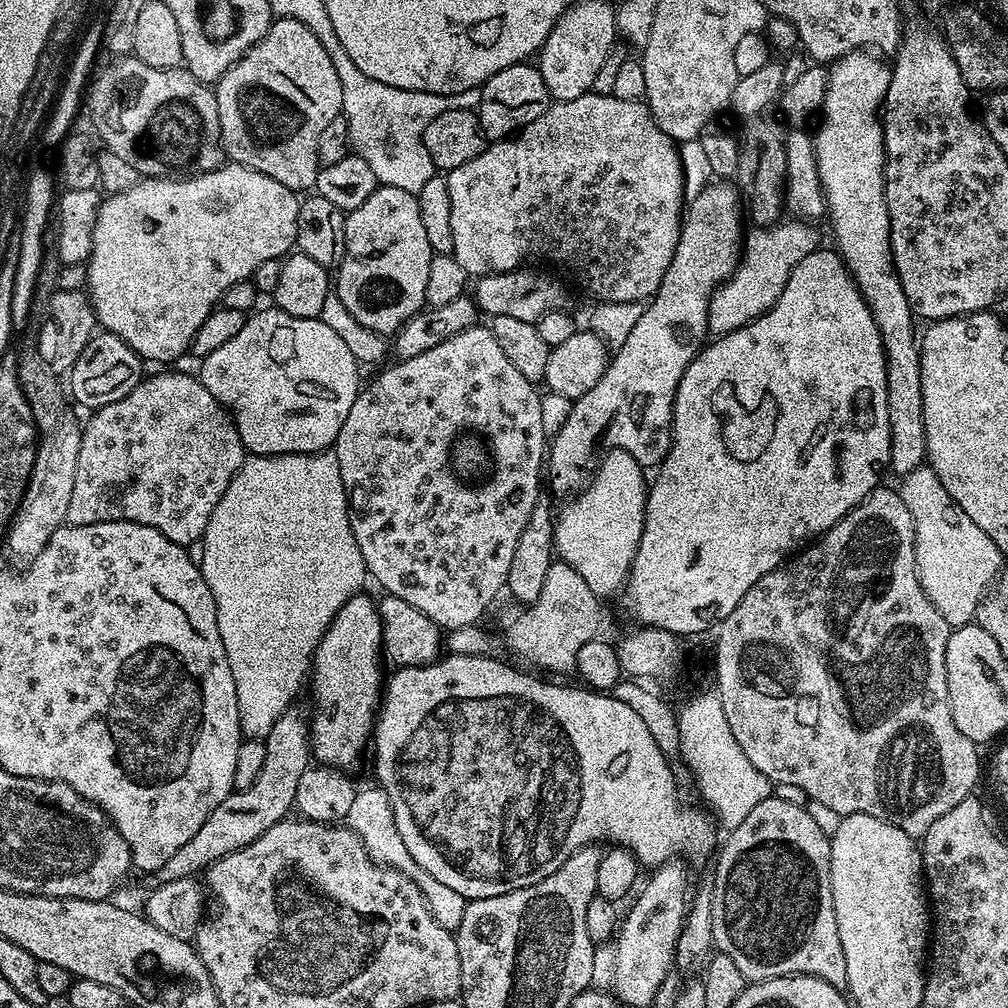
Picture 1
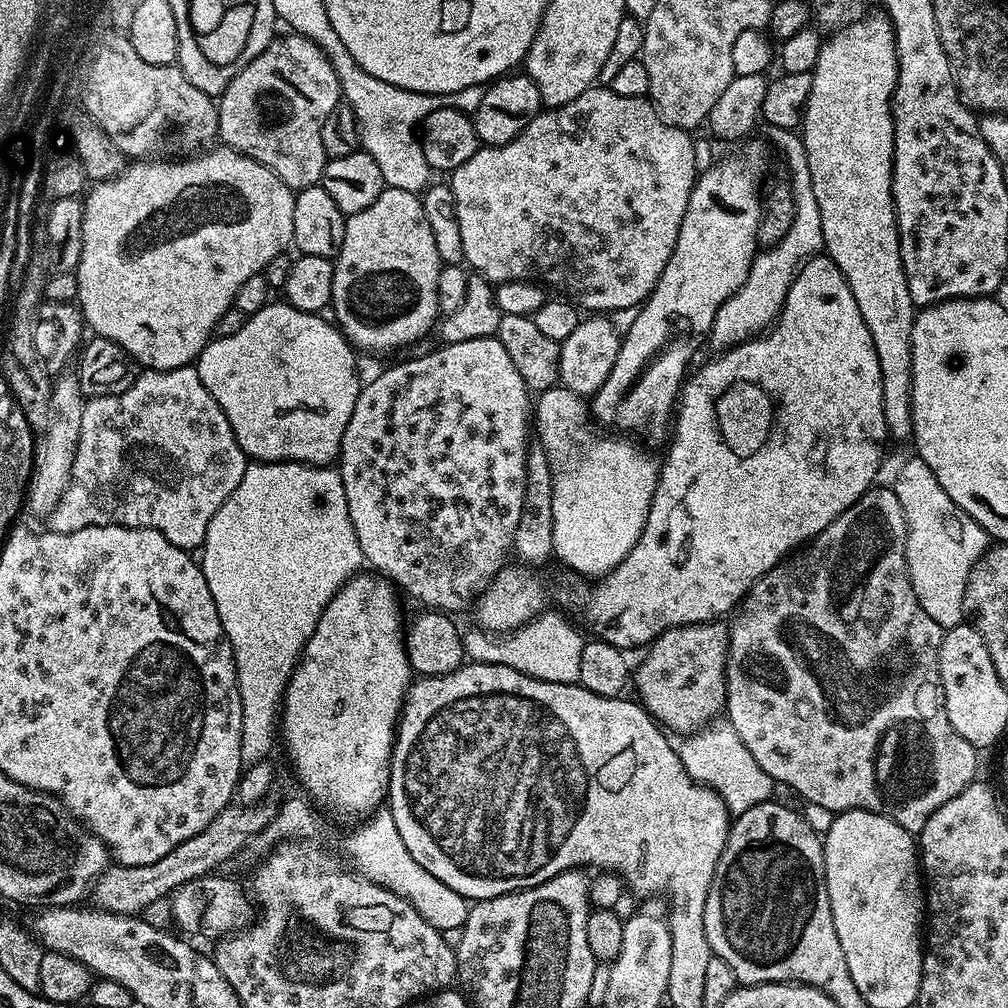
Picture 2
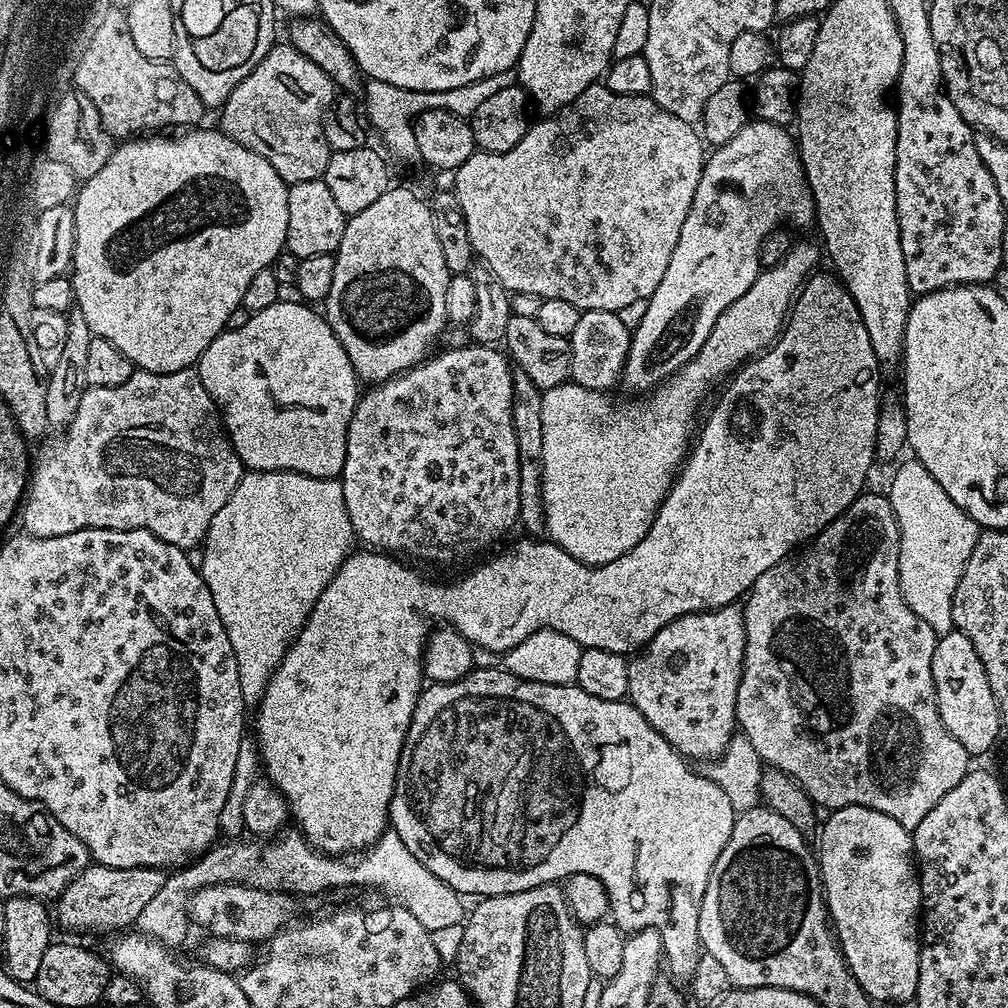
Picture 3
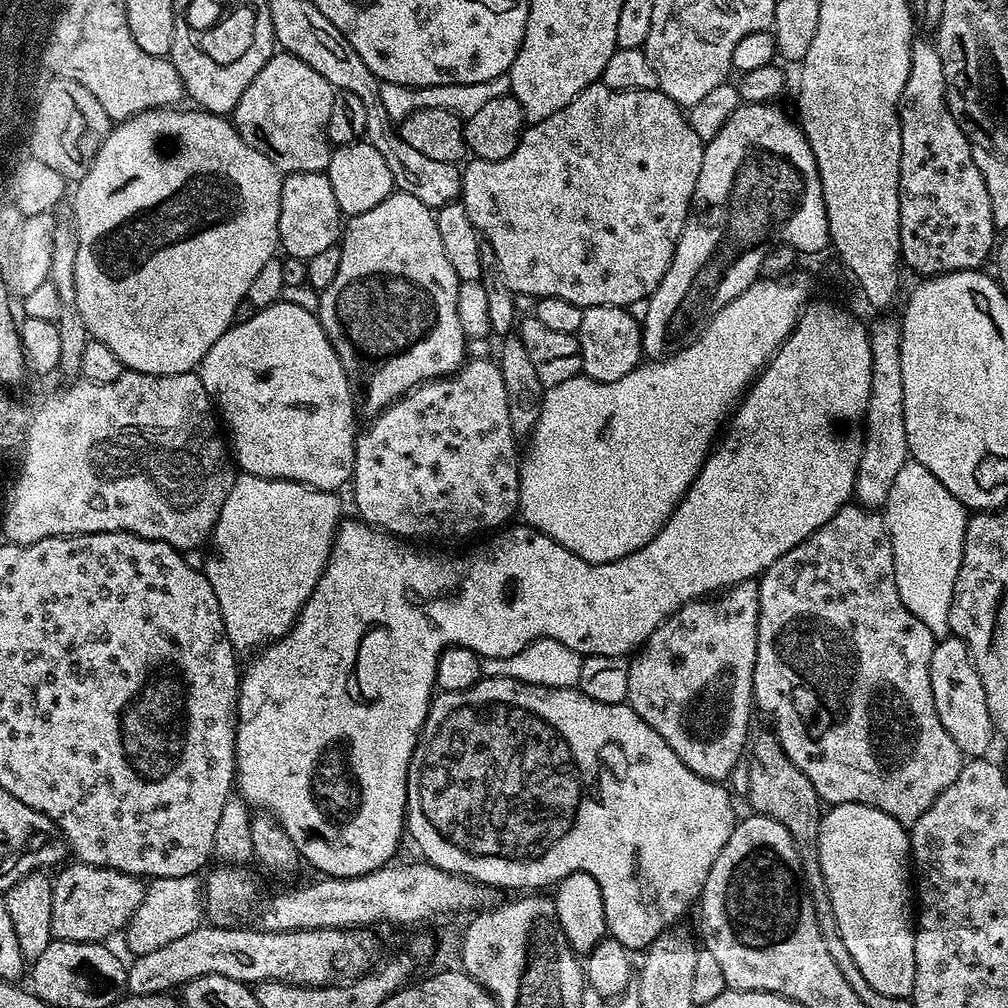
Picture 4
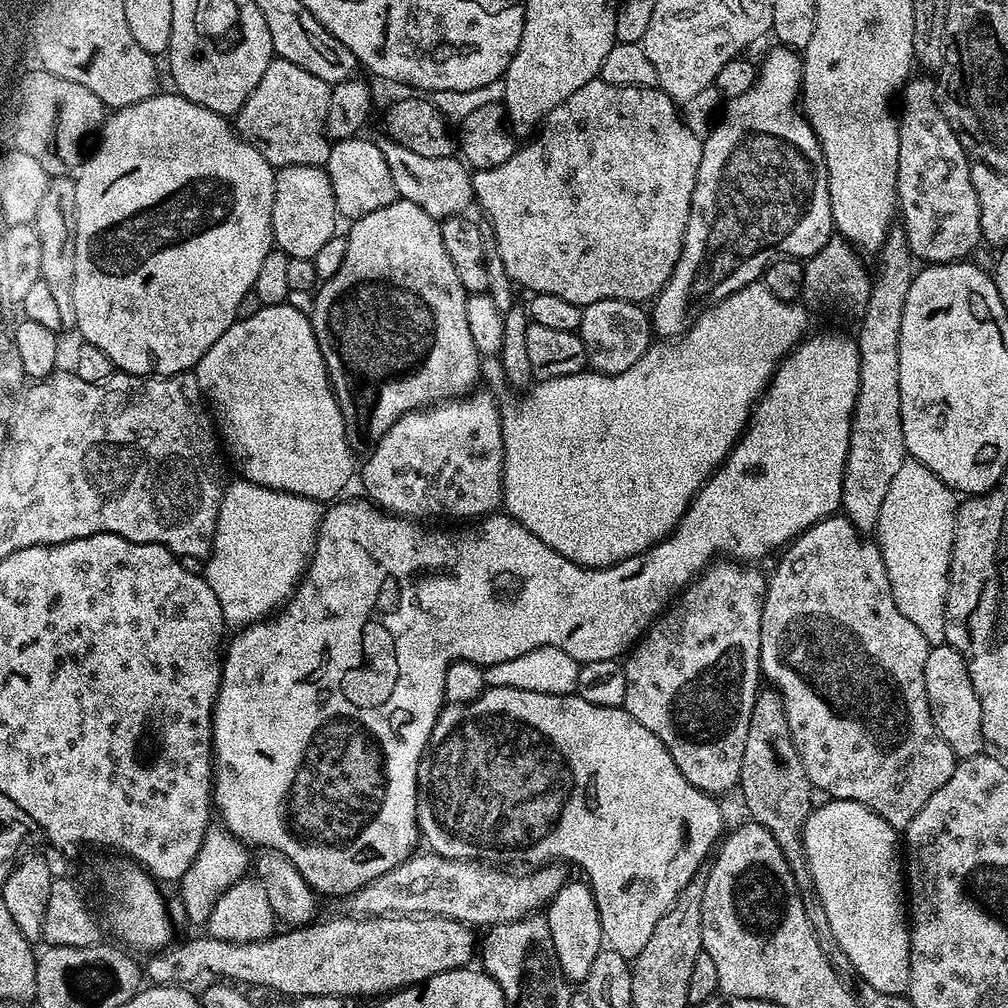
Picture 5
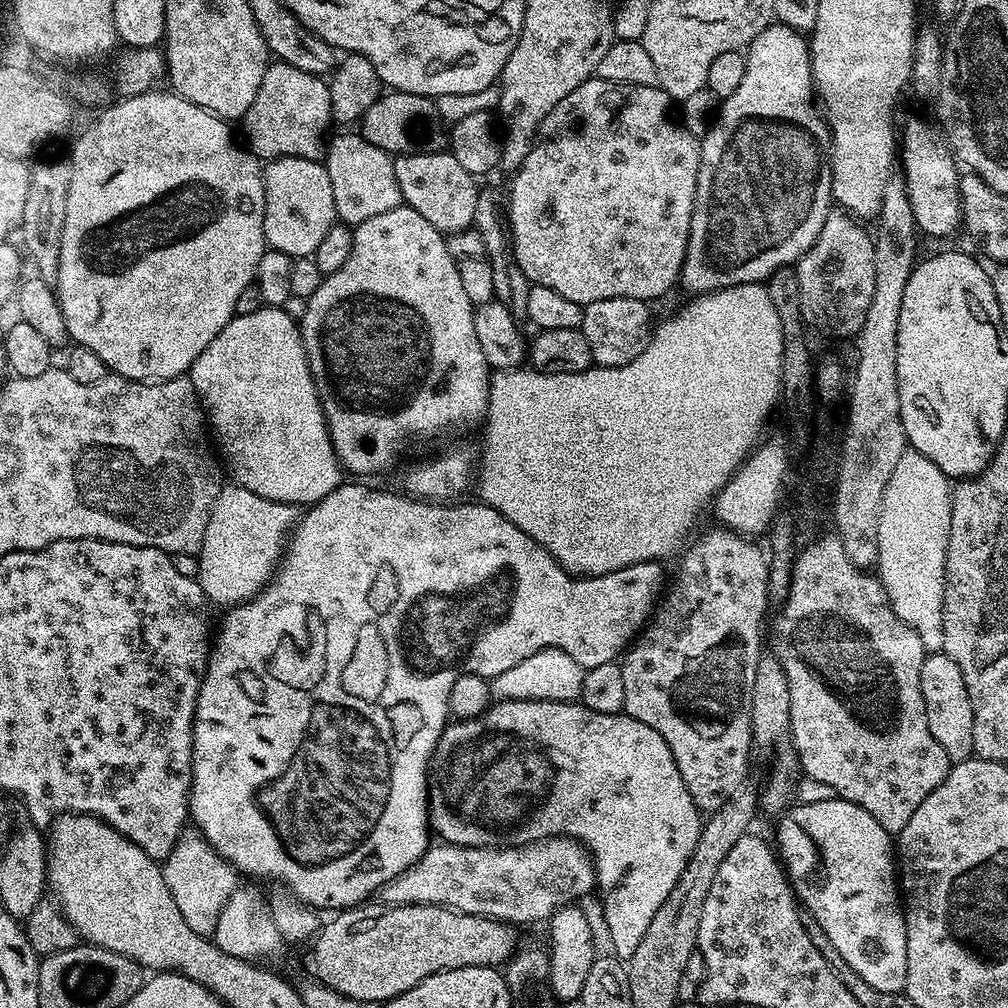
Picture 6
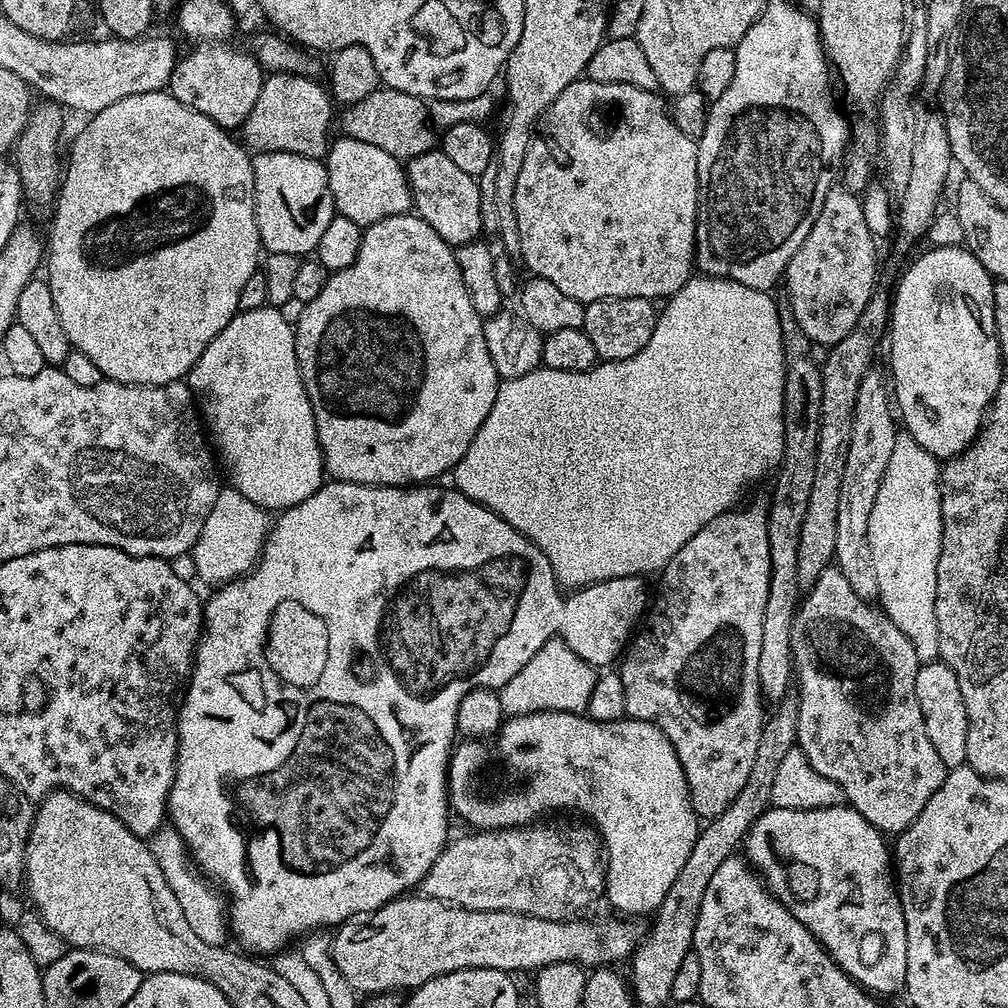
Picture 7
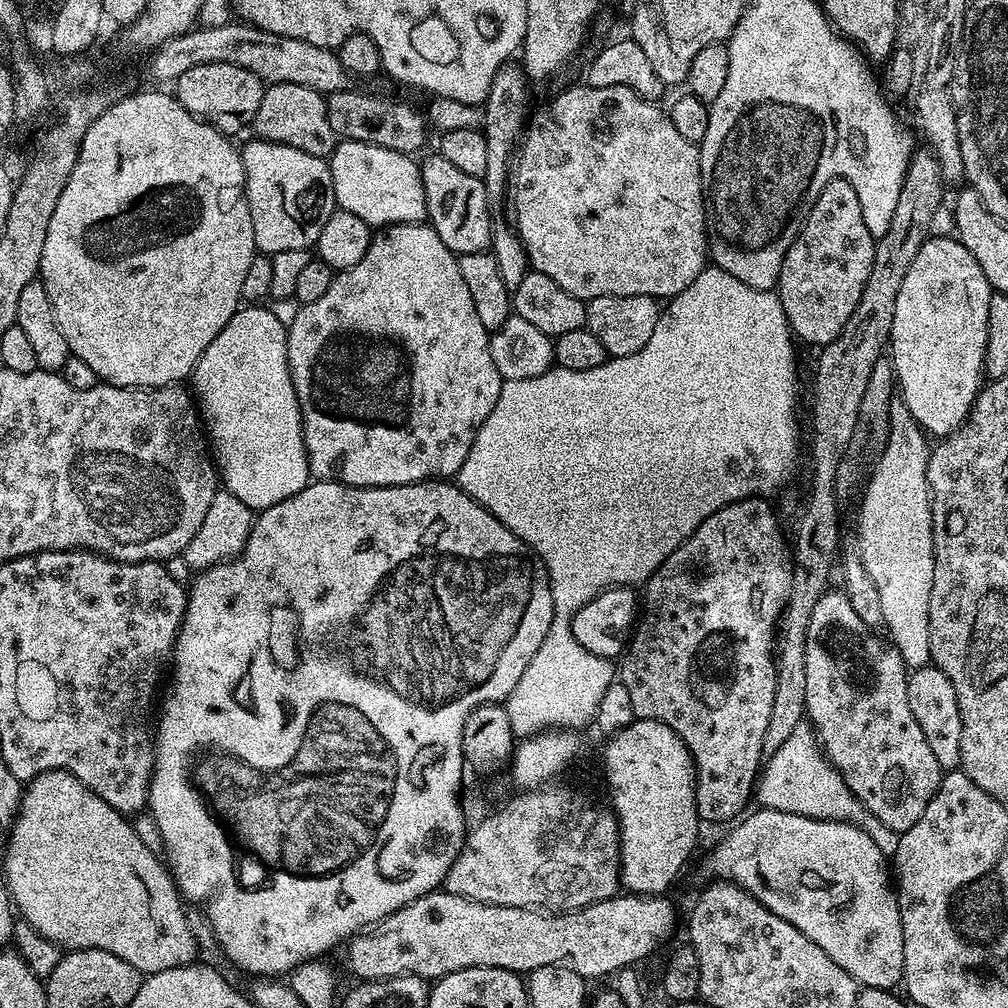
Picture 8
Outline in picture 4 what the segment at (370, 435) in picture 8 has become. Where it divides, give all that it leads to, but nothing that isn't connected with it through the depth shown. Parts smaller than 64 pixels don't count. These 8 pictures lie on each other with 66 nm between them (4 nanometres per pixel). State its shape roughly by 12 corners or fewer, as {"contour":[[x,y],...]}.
{"contour":[[399,190],[351,217],[322,330],[371,418],[465,363],[462,281]]}

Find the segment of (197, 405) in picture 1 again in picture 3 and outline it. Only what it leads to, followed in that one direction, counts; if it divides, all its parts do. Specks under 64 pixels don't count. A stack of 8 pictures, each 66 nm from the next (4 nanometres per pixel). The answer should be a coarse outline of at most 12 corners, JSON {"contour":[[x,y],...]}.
{"contour":[[195,371],[85,388],[29,536],[203,545],[242,465]]}

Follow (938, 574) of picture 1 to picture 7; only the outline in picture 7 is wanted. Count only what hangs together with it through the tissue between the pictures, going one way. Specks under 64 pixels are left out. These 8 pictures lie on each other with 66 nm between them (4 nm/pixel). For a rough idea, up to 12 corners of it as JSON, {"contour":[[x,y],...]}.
{"contour":[[897,435],[870,510],[879,607],[921,664],[934,614],[942,464]]}

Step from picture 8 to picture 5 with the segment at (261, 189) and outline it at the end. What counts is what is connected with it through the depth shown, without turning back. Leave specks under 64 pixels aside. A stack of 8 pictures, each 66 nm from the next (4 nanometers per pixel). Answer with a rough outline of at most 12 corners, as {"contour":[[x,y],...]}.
{"contour":[[290,166],[274,182],[272,238],[311,260],[337,235],[323,167]]}

